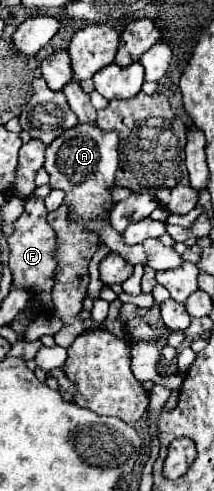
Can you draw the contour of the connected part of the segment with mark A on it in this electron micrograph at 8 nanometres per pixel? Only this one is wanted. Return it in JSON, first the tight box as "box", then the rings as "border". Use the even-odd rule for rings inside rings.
{"box":[43,124,147,266],"border":[[[77,124],[75,128],[69,128],[69,132],[63,132],[57,140],[53,140],[53,144],[47,146],[43,168],[47,170],[47,174],[51,178],[49,186],[65,192],[65,206],[71,208],[71,212],[73,212],[71,218],[77,224],[85,224],[91,230],[99,232],[101,242],[107,244],[113,252],[121,254],[133,266],[135,264],[147,266],[142,244],[132,246],[123,244],[121,234],[109,226],[109,220],[103,214],[103,208],[113,204],[109,190],[113,188],[113,178],[115,178],[115,170],[117,170],[117,162],[119,162],[117,144],[119,144],[117,132],[101,132],[99,126]]]}

